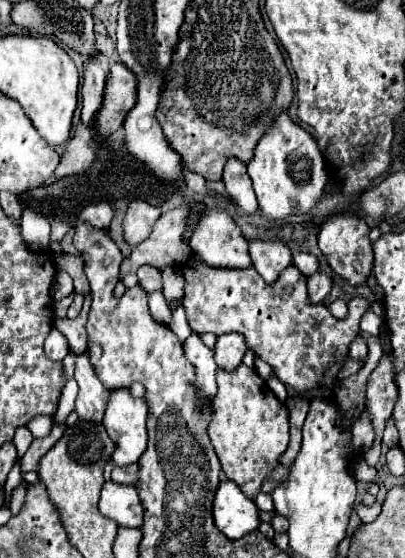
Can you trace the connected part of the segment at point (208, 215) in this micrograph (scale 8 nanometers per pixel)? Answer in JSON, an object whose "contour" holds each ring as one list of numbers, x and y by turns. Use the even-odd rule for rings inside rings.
{"contour":[[219,208,203,210,193,228,189,246,197,256,201,256,207,264,211,264,215,268,249,268,251,266,247,240,243,238,241,228,233,222,233,218,227,210,219,210]]}

